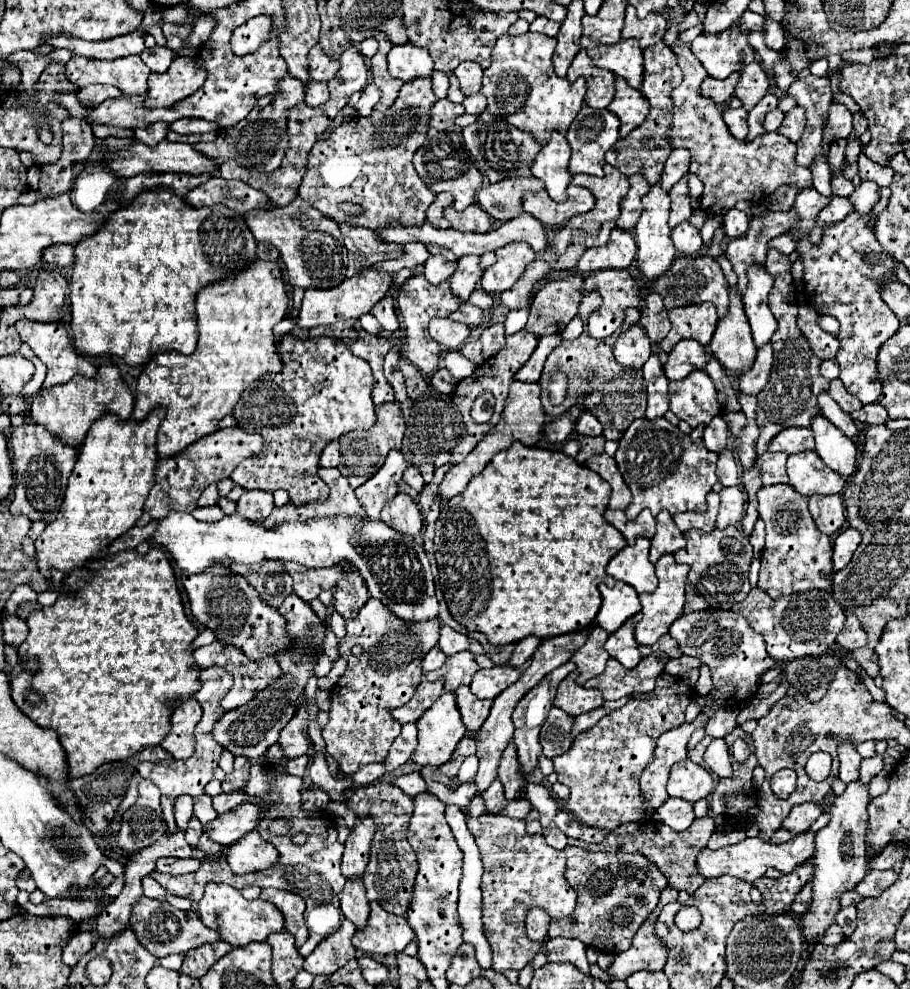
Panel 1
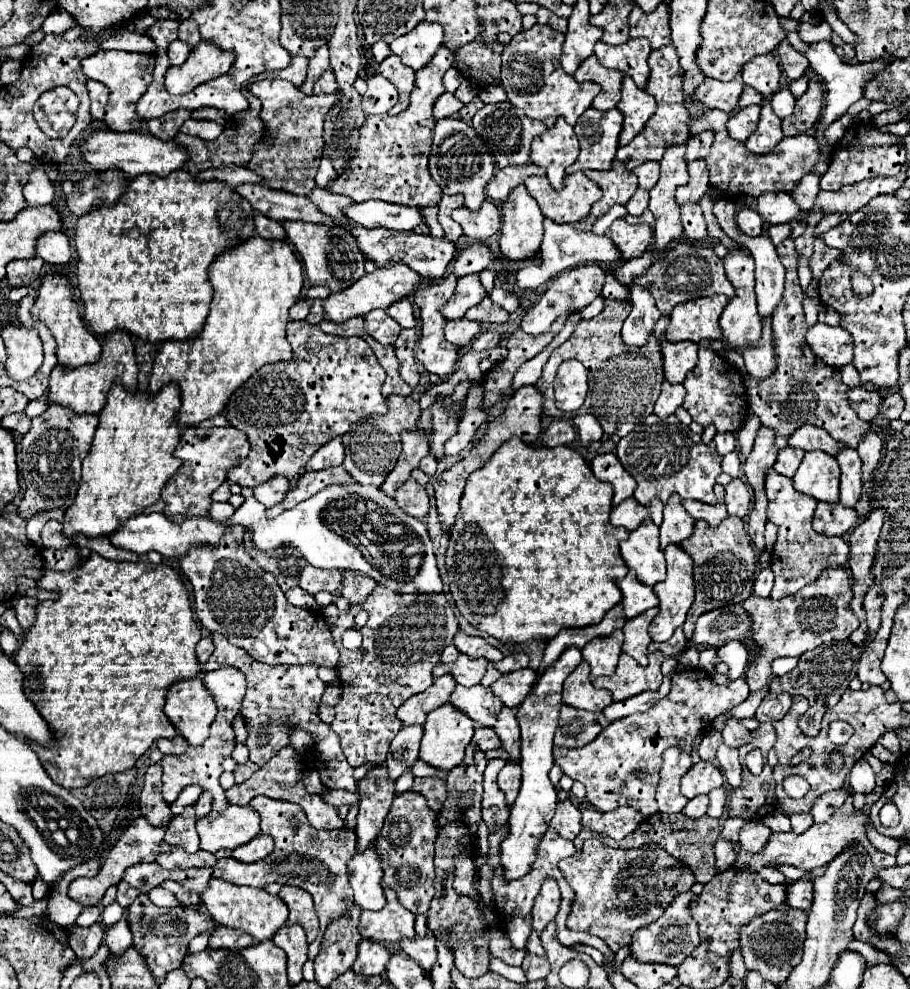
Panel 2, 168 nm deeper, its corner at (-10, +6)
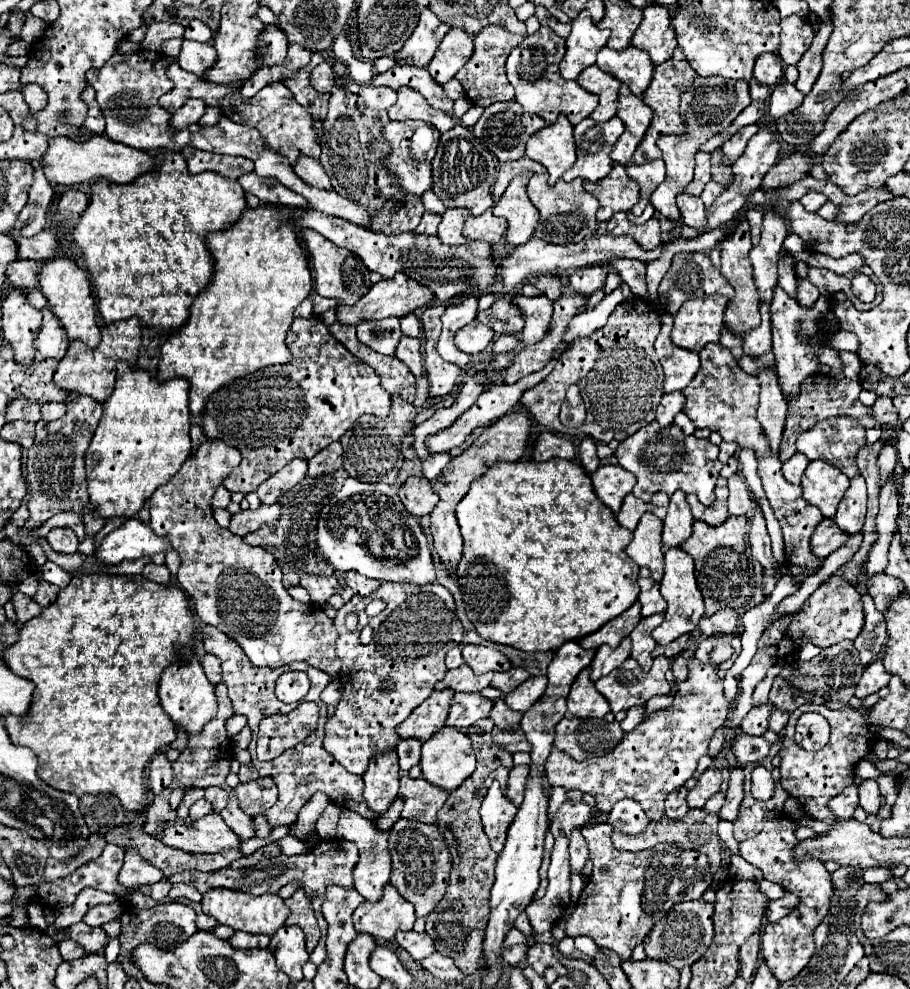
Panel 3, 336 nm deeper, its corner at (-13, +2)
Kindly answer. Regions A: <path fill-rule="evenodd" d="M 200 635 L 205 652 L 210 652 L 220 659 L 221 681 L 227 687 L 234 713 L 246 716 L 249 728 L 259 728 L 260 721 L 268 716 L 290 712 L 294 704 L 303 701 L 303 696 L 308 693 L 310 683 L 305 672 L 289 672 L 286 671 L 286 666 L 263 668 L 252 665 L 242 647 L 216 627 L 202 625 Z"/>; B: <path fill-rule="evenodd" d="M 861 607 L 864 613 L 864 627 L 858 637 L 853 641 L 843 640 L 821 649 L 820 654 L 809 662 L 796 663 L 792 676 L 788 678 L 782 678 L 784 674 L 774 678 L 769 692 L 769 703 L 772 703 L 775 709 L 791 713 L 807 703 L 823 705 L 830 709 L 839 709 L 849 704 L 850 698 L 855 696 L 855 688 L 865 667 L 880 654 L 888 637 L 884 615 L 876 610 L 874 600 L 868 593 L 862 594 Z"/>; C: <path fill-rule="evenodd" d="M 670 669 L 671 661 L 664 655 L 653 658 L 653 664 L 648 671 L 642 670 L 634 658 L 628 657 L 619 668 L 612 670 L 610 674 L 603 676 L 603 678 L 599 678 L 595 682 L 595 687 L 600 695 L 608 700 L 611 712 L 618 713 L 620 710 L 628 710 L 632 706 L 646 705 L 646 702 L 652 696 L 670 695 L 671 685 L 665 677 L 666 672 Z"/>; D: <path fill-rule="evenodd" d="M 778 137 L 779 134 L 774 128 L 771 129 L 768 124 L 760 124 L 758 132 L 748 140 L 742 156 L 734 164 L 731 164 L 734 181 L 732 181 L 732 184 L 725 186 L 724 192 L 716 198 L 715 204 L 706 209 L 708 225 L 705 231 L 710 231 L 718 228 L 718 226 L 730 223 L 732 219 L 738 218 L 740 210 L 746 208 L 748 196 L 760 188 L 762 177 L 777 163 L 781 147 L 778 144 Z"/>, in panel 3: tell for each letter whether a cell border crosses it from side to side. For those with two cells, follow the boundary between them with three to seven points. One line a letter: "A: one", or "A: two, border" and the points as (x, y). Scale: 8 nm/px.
A: two, border (287, 671), (284, 671), (277, 678), (274, 684), (274, 692), (281, 701), (293, 704)
B: two, border (853, 641), (853, 646), (864, 667)
C: one
D: one

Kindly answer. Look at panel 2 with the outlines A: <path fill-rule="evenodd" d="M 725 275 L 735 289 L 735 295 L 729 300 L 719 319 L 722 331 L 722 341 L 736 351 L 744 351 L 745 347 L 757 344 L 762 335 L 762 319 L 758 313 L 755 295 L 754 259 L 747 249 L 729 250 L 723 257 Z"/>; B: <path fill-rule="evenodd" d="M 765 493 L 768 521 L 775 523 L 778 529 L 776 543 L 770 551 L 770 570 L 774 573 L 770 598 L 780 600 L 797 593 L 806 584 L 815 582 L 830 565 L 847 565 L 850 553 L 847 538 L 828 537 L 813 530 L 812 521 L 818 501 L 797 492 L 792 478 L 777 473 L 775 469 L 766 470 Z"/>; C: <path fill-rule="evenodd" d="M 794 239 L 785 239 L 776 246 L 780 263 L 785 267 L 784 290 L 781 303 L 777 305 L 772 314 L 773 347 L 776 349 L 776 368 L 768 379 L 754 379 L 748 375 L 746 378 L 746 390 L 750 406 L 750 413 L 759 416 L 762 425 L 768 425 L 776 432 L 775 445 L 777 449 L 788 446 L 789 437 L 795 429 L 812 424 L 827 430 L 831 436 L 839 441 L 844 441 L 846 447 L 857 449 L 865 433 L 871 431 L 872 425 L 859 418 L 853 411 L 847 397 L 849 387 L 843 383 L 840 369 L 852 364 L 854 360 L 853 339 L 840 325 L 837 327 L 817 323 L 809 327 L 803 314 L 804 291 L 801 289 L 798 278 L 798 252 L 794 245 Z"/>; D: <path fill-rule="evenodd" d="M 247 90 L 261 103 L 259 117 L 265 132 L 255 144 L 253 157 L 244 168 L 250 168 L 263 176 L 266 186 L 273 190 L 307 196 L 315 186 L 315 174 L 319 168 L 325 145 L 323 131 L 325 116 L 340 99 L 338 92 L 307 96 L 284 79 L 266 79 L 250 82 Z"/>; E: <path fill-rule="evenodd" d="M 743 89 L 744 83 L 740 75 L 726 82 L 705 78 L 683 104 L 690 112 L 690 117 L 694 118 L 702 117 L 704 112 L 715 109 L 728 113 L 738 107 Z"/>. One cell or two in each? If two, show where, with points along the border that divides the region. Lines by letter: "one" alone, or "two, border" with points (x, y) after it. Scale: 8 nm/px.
A: one
B: one
C: two, border (809, 327), (805, 332), (806, 343), (818, 357), (830, 366), (832, 365), (839, 369)
D: one
E: one

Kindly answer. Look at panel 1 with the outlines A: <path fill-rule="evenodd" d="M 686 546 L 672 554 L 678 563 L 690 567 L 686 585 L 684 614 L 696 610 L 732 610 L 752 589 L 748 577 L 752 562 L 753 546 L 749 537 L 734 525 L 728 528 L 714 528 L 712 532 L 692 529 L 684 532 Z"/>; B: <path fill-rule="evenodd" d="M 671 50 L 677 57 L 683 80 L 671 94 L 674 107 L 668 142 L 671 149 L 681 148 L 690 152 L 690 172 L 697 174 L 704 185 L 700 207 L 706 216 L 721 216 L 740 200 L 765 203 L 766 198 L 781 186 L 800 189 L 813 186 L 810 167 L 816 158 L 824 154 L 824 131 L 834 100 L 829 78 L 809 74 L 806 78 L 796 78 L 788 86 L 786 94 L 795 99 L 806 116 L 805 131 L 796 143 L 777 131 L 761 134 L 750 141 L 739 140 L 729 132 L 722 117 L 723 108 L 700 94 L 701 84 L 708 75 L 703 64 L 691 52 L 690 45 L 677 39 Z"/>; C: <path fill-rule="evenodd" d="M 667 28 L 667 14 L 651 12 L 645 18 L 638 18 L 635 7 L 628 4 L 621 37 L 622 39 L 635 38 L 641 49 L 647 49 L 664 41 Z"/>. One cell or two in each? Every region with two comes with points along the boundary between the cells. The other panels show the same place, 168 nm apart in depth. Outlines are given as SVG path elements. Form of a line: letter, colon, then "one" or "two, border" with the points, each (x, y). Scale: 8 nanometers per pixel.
A: one
B: two, border (796, 143), (794, 160), (802, 167), (809, 169)
C: one

